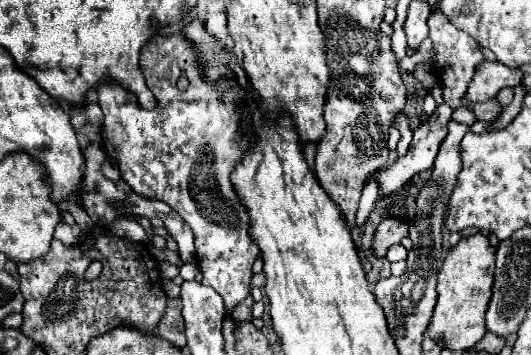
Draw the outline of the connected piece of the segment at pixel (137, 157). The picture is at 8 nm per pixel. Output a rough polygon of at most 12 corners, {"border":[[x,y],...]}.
{"border":[[154,35],[144,109],[104,79],[102,145],[194,231],[226,313],[260,255],[230,171],[244,91]]}

